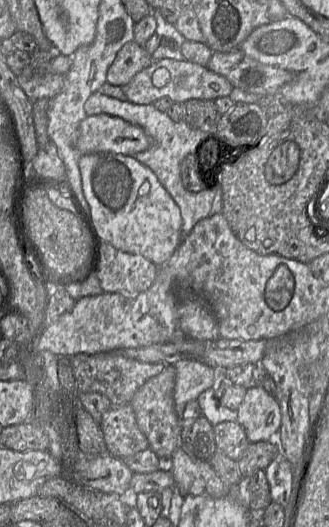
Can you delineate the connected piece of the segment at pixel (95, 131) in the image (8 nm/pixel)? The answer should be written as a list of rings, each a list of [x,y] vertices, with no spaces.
[[[108,114],[88,116],[78,128],[77,148],[81,154],[135,156],[150,146],[151,139],[141,127]]]

